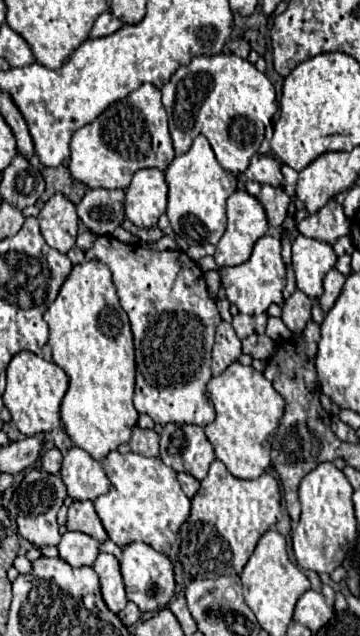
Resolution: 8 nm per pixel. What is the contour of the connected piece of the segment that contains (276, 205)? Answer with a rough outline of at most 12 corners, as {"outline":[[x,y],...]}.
{"outline":[[246,182],[264,206],[270,226],[282,226],[290,198],[282,188]]}

